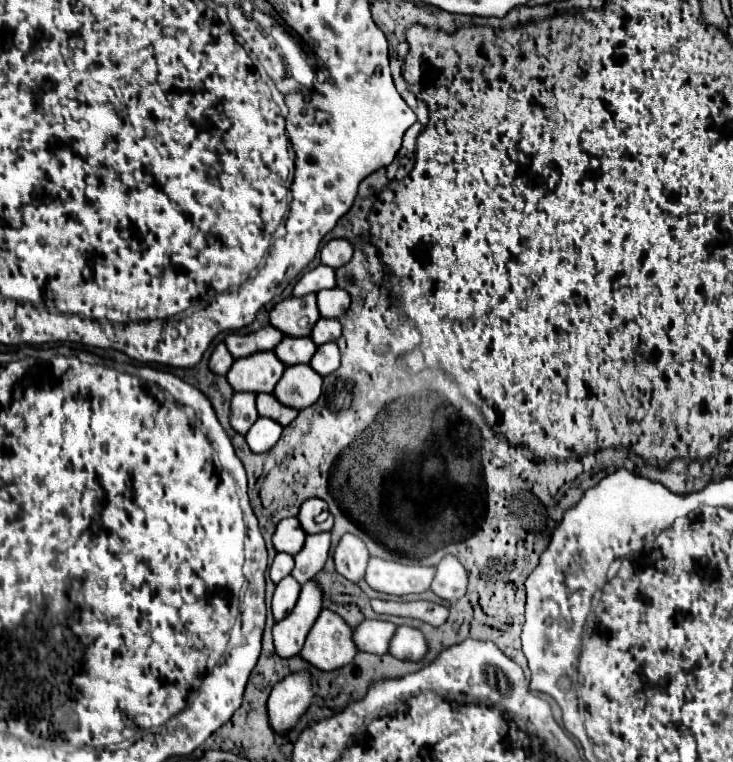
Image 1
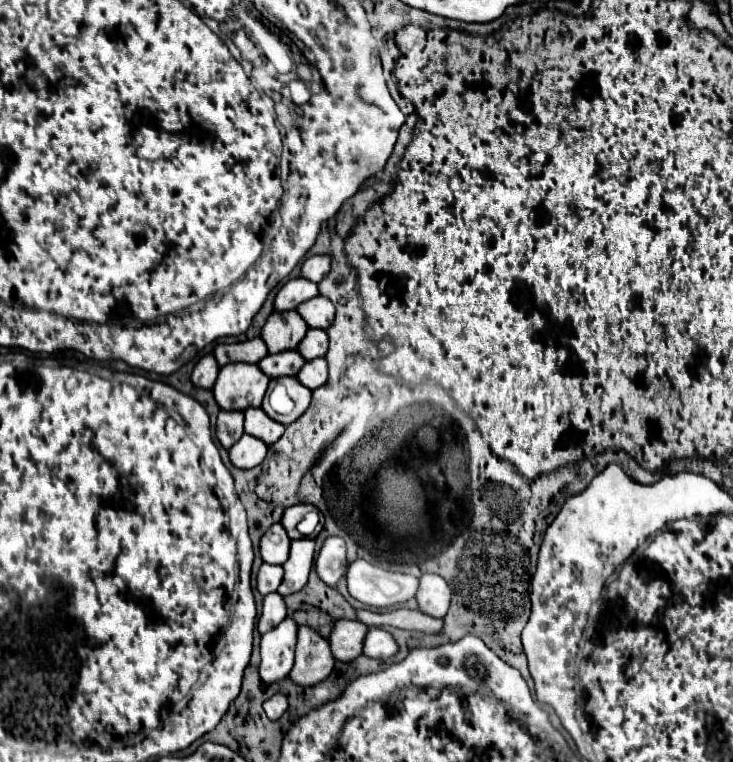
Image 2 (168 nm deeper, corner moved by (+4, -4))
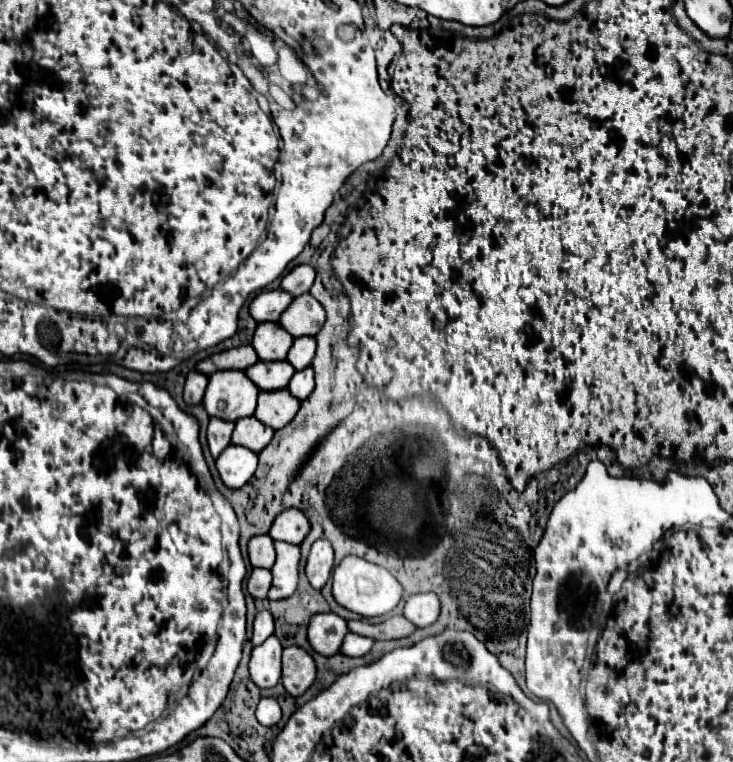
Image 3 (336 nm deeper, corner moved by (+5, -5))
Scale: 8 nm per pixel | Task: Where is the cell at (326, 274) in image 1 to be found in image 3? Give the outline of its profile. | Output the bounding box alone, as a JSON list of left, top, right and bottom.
[250,289,292,323]

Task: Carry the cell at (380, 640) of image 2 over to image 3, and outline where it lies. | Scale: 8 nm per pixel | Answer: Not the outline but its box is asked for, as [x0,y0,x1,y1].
[342,633,374,657]

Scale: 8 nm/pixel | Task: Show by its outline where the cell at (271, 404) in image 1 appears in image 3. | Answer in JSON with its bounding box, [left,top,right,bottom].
[232,417,274,453]

